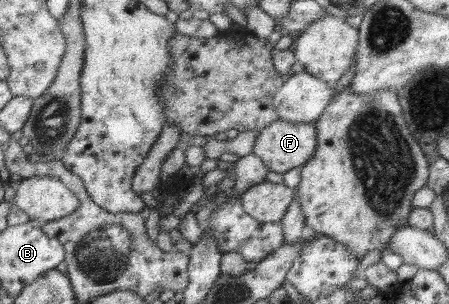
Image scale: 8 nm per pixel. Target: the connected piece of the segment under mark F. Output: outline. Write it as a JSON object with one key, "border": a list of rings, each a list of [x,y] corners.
{"border":[[[276,119],[257,131],[252,153],[269,171],[285,173],[302,165],[316,147],[312,123]]]}

